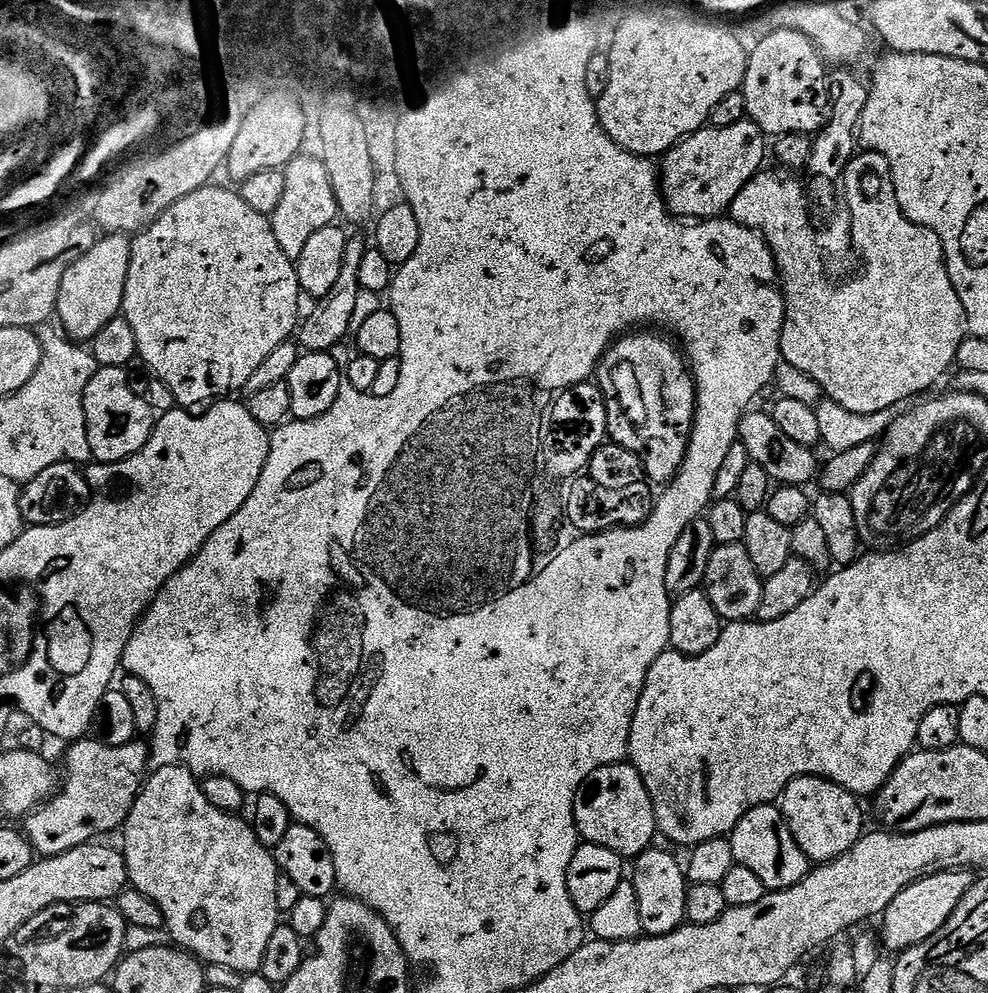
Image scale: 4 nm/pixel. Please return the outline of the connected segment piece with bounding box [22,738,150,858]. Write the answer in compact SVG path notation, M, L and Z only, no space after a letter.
M81 738L75 742L69 743L67 745L68 753L64 756L64 785L59 785L58 791L51 798L44 800L42 804L39 805L27 817L28 820L22 825L23 831L26 833L26 839L29 844L32 846L33 853L37 857L47 858L49 856L57 856L63 852L68 852L71 848L77 848L79 844L87 844L89 842L95 841L97 838L103 837L100 836L103 832L112 832L121 827L124 821L128 818L128 812L132 809L132 804L136 800L137 795L142 787L142 781L145 779L146 771L144 772L144 767L147 764L150 764L150 748L146 743L144 744L132 744L136 742L107 742L108 744L103 744L100 740L92 740L93 738Z

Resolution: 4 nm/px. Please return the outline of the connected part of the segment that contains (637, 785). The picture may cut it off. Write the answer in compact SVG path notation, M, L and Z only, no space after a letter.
M631 762L602 764L594 768L584 779L584 784L576 792L576 801L572 804L572 813L576 819L577 833L587 843L606 846L617 852L622 858L635 858L653 843L656 836L656 815L658 809L652 803L652 796L644 784L642 774Z

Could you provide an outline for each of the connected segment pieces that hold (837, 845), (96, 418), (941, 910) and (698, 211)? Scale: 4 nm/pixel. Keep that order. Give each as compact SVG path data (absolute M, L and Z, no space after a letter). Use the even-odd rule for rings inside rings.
M795 776L784 787L783 800L784 820L790 826L800 849L808 855L809 861L834 859L837 854L852 848L865 831L864 812L856 801L859 800L857 793L823 776Z
M100 368L84 391L84 417L88 427L88 447L101 465L119 464L146 446L152 437L152 408L128 385L124 368Z
M932 870L906 885L890 902L890 906L882 914L888 919L884 924L882 944L885 949L903 950L912 945L928 940L936 935L936 931L947 922L950 914L960 904L965 889L960 888L960 876L956 870Z
M743 118L734 122L734 126L705 126L685 136L663 153L664 168L659 169L658 179L667 211L685 218L716 218L731 209L734 198L751 176L761 171L764 144L760 127L754 121Z

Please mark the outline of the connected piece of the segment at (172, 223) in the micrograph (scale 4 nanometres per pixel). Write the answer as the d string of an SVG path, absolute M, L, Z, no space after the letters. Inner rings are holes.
M205 186L199 188L197 192L181 195L179 200L174 201L161 216L157 216L147 228L143 229L131 241L131 256L125 278L122 316L123 319L128 321L130 330L134 330L139 359L141 361L144 359L152 367L153 374L176 395L175 403L180 406L192 406L188 404L200 403L200 405L203 405L213 398L220 398L231 393L228 391L235 386L236 380L237 384L249 380L256 367L278 345L285 343L293 335L298 324L296 311L300 308L300 300L302 301L300 279L296 276L295 263L288 259L288 256L282 250L282 246L278 246L278 238L274 238L271 219L265 213L251 208L240 197L239 191L232 189L231 192L228 188L212 187Z

